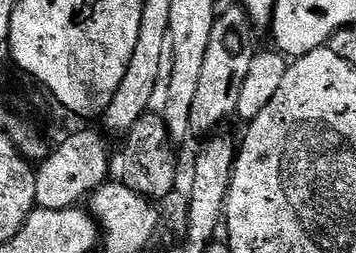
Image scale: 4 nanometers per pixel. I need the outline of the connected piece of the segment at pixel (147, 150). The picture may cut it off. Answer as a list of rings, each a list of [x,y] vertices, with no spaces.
[[[156,113],[142,115],[136,125],[125,132],[121,139],[123,139],[121,148],[111,154],[111,180],[151,201],[166,198],[173,191],[176,183],[176,167],[168,147],[170,138],[166,123],[161,116]]]

